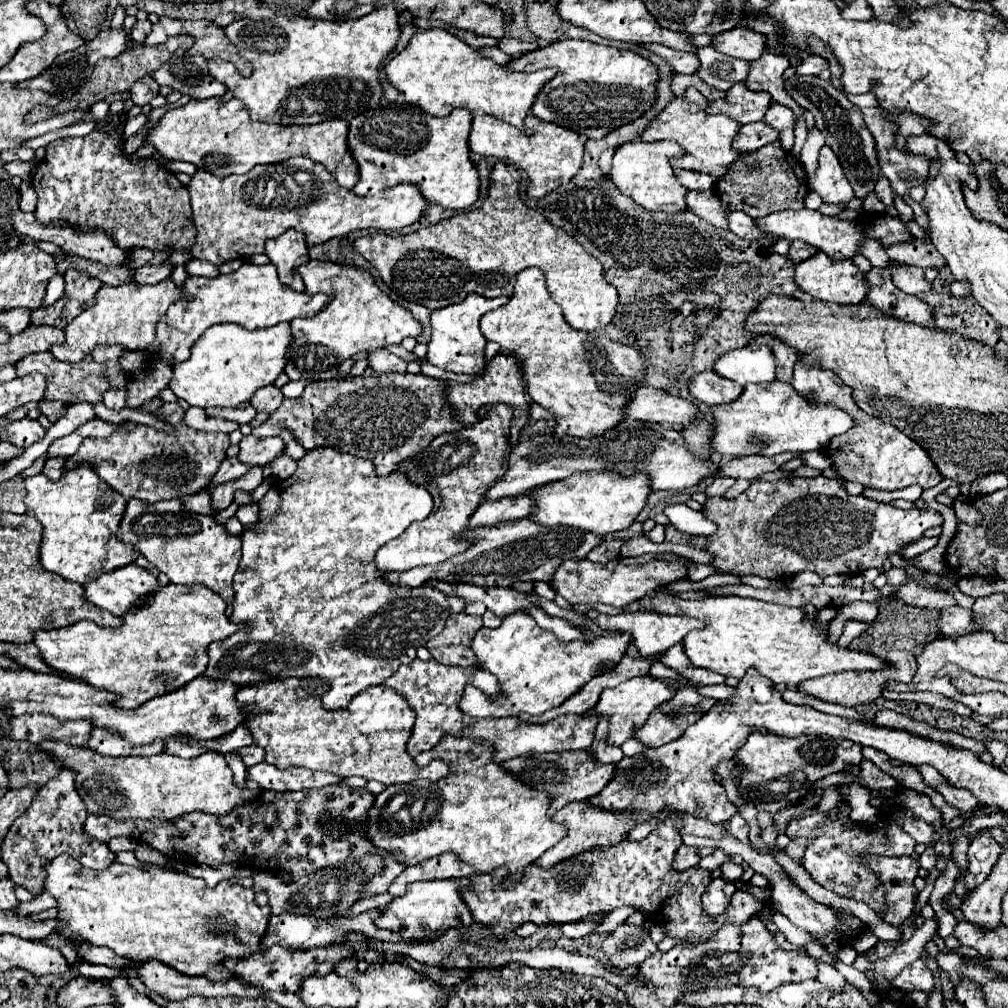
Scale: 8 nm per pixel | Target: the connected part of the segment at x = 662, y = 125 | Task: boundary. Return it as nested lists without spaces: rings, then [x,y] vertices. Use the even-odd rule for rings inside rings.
[[[690,88],[684,98],[672,100],[670,106],[658,114],[640,138],[644,142],[674,140],[688,152],[688,156],[684,156],[680,160],[672,160],[674,168],[696,170],[696,172],[704,172],[714,178],[720,178],[730,170],[730,166],[734,162],[744,158],[742,152],[736,152],[732,148],[732,140],[736,138],[740,124],[736,120],[730,120],[728,116],[712,116],[706,112],[706,108],[708,108],[708,100],[704,96],[700,96],[700,92]]]

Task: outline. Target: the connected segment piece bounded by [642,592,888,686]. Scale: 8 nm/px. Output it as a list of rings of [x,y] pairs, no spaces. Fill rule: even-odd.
[[[650,592],[650,596],[642,598],[642,606],[644,606],[644,610],[656,610],[660,614],[686,614],[686,616],[694,616],[698,620],[704,620],[706,626],[702,630],[692,630],[686,634],[684,650],[686,650],[686,654],[694,666],[708,668],[708,670],[718,672],[722,676],[734,676],[740,680],[748,668],[756,668],[762,672],[762,676],[766,676],[774,684],[780,682],[786,686],[796,686],[808,678],[818,678],[818,676],[844,672],[844,670],[882,670],[882,668],[888,668],[888,662],[874,656],[874,654],[840,648],[836,642],[830,642],[828,640],[830,622],[826,622],[826,626],[820,626],[818,618],[806,618],[802,608],[776,606],[776,604],[768,604],[768,602],[760,602],[760,600],[740,598],[734,594],[708,596],[704,600],[682,600],[678,596],[668,596],[664,592]]]

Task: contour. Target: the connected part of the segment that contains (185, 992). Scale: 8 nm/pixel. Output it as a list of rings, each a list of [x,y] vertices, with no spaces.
[[[150,960],[136,968],[142,982],[156,994],[168,1000],[184,1000],[188,996],[204,996],[204,998],[222,998],[222,996],[238,996],[238,998],[258,998],[262,996],[260,986],[246,984],[238,978],[230,978],[226,982],[212,982],[202,976],[192,978],[176,972],[174,968]]]

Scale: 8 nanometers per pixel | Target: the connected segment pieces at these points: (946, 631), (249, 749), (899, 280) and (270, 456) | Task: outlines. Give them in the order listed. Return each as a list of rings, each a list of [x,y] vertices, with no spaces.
[[[952,606],[952,608],[944,608],[942,616],[940,616],[940,632],[944,636],[950,638],[958,638],[970,632],[976,632],[978,624],[974,622],[972,610],[966,610],[962,606]]]
[[[256,744],[246,746],[246,748],[240,748],[240,750],[236,750],[236,752],[242,756],[242,760],[244,760],[246,766],[256,766],[256,764],[264,762],[264,758],[266,758],[264,748],[260,748],[260,746],[256,746]]]
[[[902,266],[892,270],[896,287],[910,295],[932,290],[932,282],[926,281],[923,275],[924,269],[916,266]]]
[[[244,436],[240,442],[240,454],[238,460],[252,466],[266,466],[278,456],[282,456],[286,444],[280,436],[270,438],[256,438],[256,436]]]

